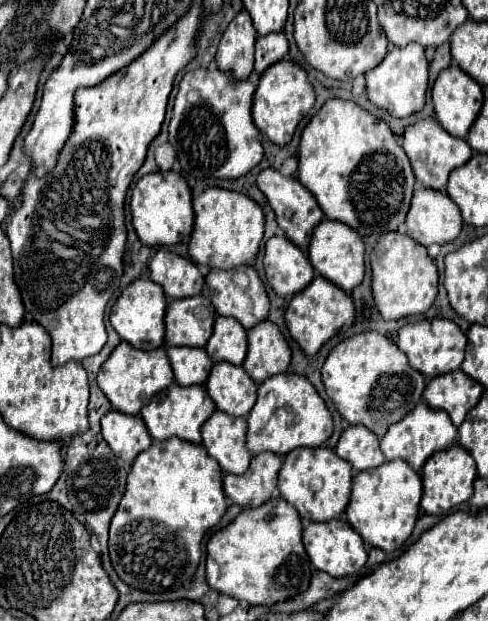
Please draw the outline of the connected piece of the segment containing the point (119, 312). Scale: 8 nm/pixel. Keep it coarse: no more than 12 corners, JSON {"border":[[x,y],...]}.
{"border":[[135,279],[109,321],[123,341],[163,345],[167,297],[159,283]]}

